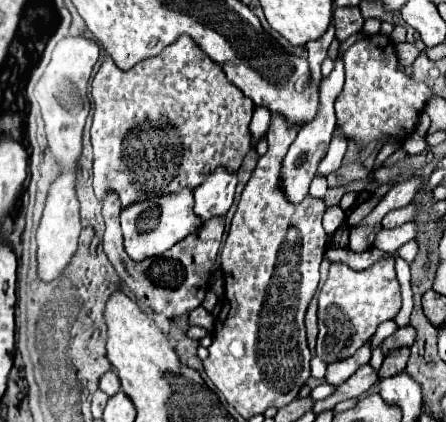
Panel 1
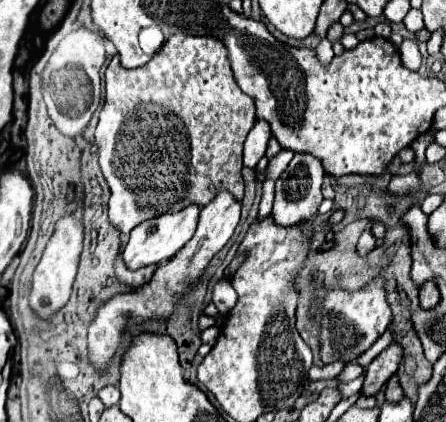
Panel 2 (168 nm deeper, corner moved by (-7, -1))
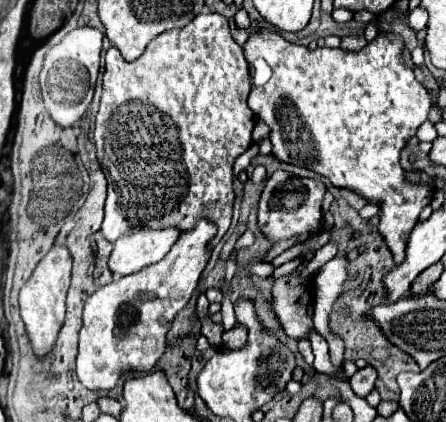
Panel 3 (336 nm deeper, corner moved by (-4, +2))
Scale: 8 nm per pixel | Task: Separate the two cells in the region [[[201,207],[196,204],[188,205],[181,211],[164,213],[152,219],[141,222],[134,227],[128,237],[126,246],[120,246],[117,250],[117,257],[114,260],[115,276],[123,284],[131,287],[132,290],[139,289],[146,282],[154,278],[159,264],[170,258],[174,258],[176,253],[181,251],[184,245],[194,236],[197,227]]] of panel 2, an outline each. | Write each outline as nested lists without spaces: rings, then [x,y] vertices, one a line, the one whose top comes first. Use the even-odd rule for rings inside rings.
[[[192,204],[184,207],[181,211],[157,215],[134,227],[130,231],[130,237],[128,237],[128,242],[122,253],[122,258],[124,258],[128,269],[141,269],[174,258],[176,253],[181,251],[184,245],[187,245],[188,241],[194,236],[200,211],[199,205]]]
[[[124,245],[120,246],[117,250],[117,257],[114,260],[114,271],[115,276],[123,284],[131,287],[132,290],[139,289],[146,282],[150,282],[154,278],[154,273],[157,271],[159,264],[153,264],[150,266],[143,267],[141,269],[128,269],[125,264],[124,258],[122,258],[122,253],[124,252]]]

